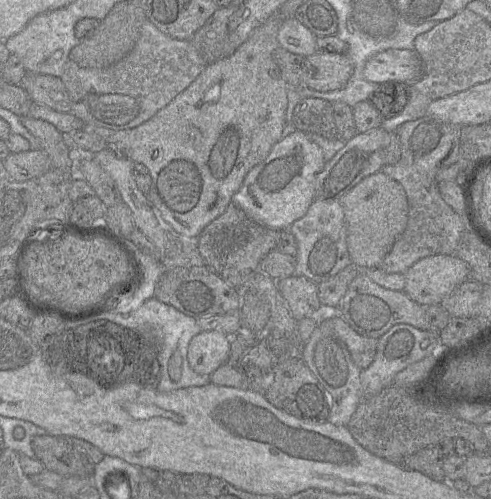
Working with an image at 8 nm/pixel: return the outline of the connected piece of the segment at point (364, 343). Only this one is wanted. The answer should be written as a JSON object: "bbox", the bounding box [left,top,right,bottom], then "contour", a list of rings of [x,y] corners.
{"bbox":[327,316,378,370],"contour":[[[334,316],[327,320],[346,345],[356,365],[362,370],[368,368],[376,355],[378,340],[360,335],[342,316]]]}

